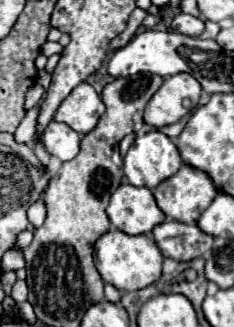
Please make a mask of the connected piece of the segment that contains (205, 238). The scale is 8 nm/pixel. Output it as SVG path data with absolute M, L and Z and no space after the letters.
M165 221L153 229L153 237L165 257L179 253L179 261L191 261L211 249L213 237L203 233L197 225L185 225L179 221Z

